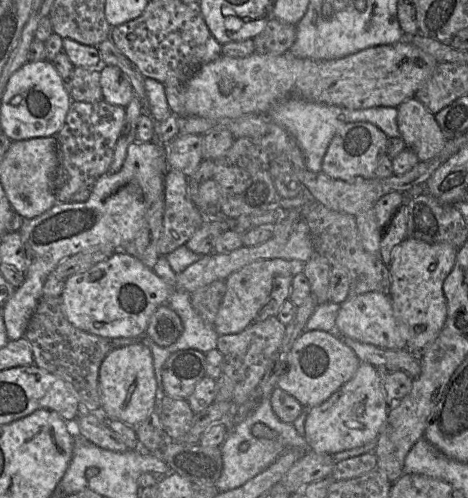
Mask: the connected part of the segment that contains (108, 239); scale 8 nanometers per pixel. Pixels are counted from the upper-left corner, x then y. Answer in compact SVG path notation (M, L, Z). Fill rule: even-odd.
M133 141L127 148L123 165L117 173L102 175L91 187L89 198L84 202L57 203L41 215L24 218L18 232L29 259L29 267L24 274L24 282L15 289L13 297L1 310L8 340L24 337L28 322L40 299L43 285L50 273L64 259L95 246L124 248L131 242L143 225L143 219L151 204L163 196L164 177L168 172L165 158L166 144Z

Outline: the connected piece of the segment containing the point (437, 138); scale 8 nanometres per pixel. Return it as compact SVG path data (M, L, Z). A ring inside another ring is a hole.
M412 97L398 108L397 125L400 137L422 162L439 154L448 139L423 103Z

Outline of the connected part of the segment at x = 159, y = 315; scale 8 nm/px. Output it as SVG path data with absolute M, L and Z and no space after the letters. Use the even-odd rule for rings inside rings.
M168 304L160 305L152 314L145 336L161 347L175 343L184 327L179 315Z

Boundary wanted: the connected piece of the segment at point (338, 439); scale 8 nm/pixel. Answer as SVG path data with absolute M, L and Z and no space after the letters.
M361 362L354 376L321 405L307 409L305 440L318 454L329 454L364 446L377 437L386 421L389 407L376 368Z

